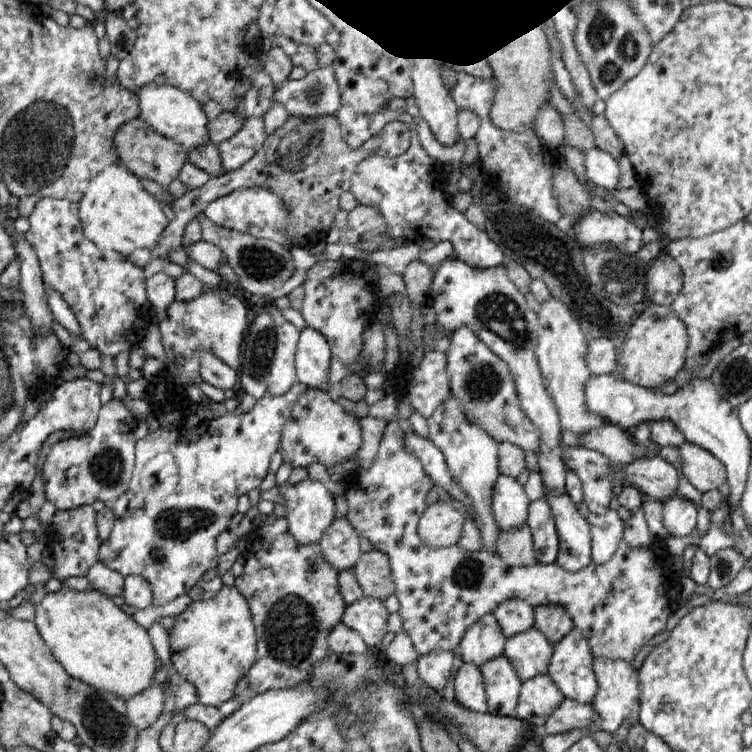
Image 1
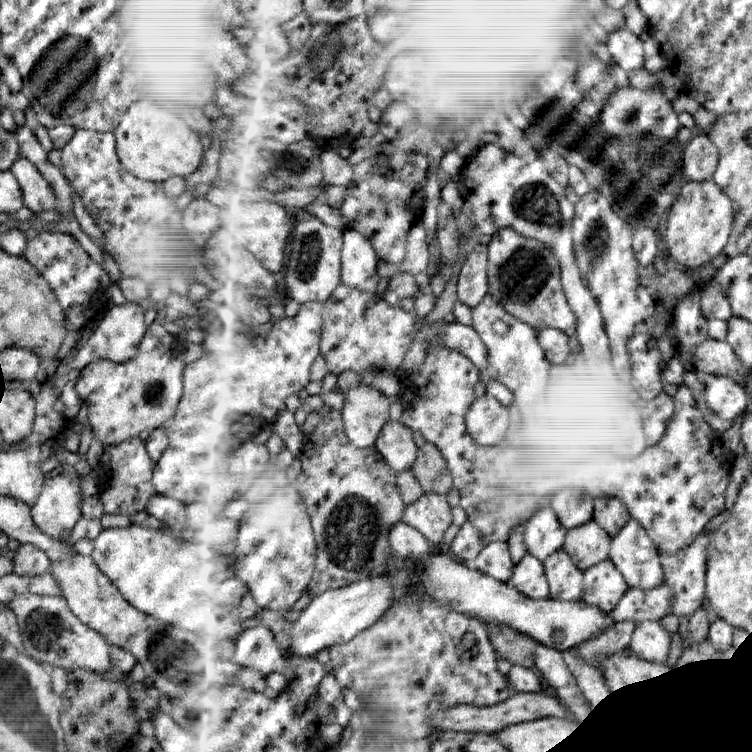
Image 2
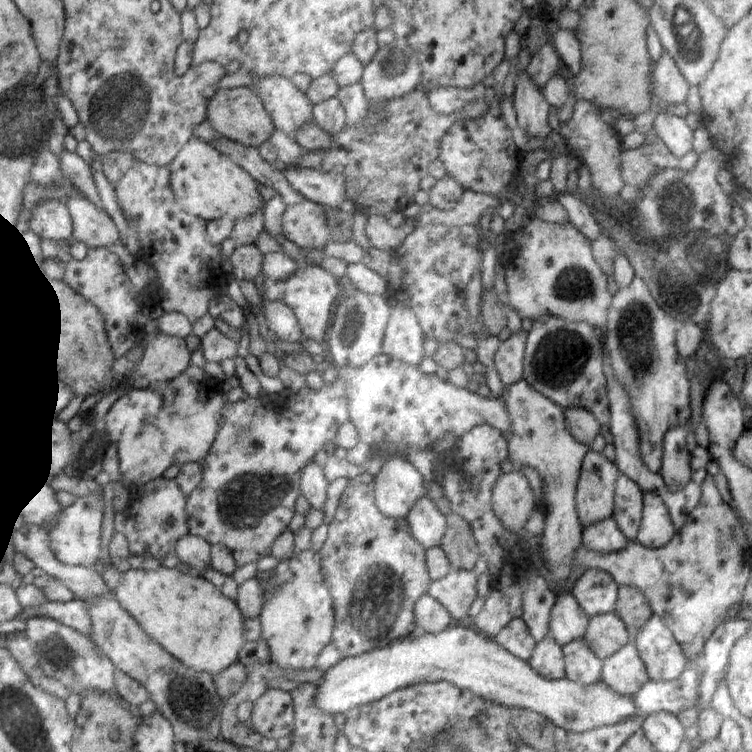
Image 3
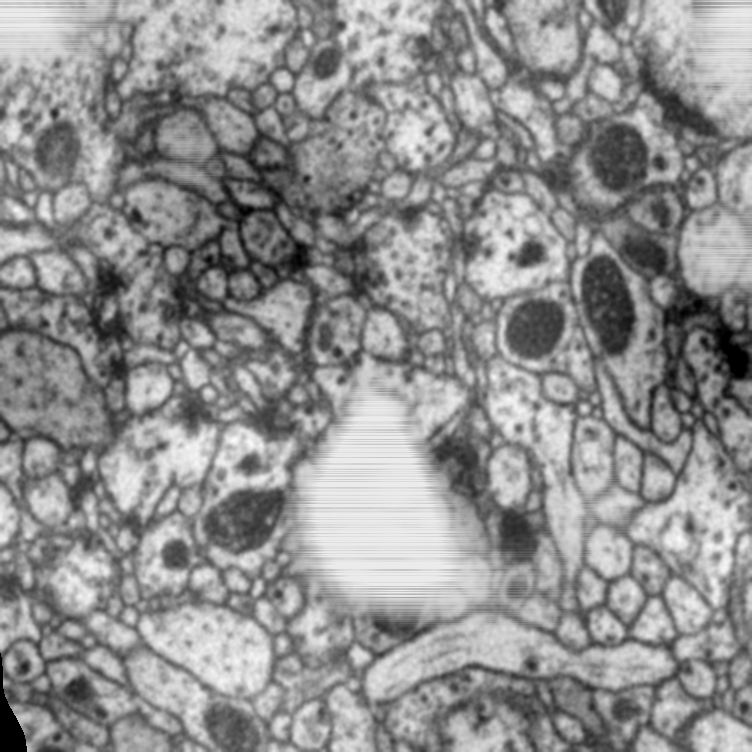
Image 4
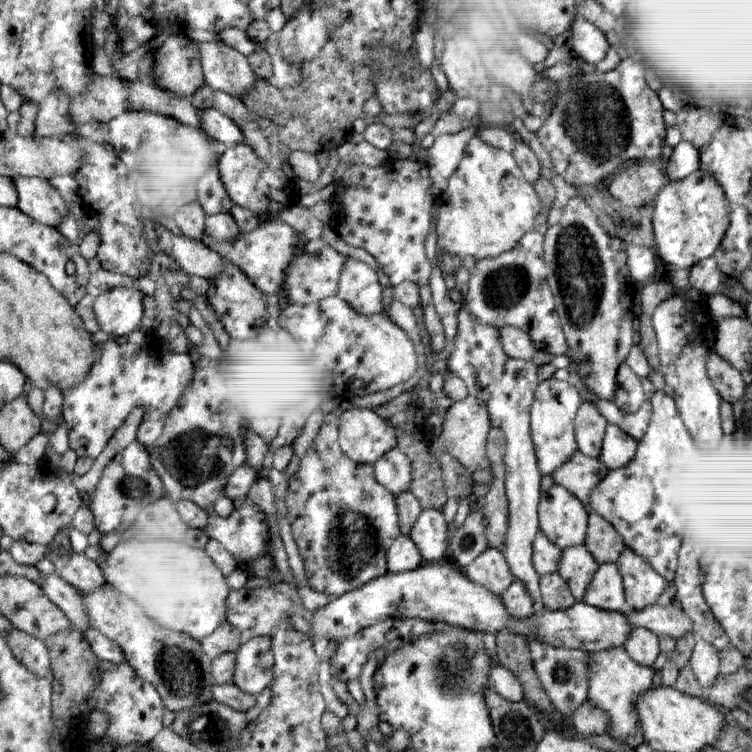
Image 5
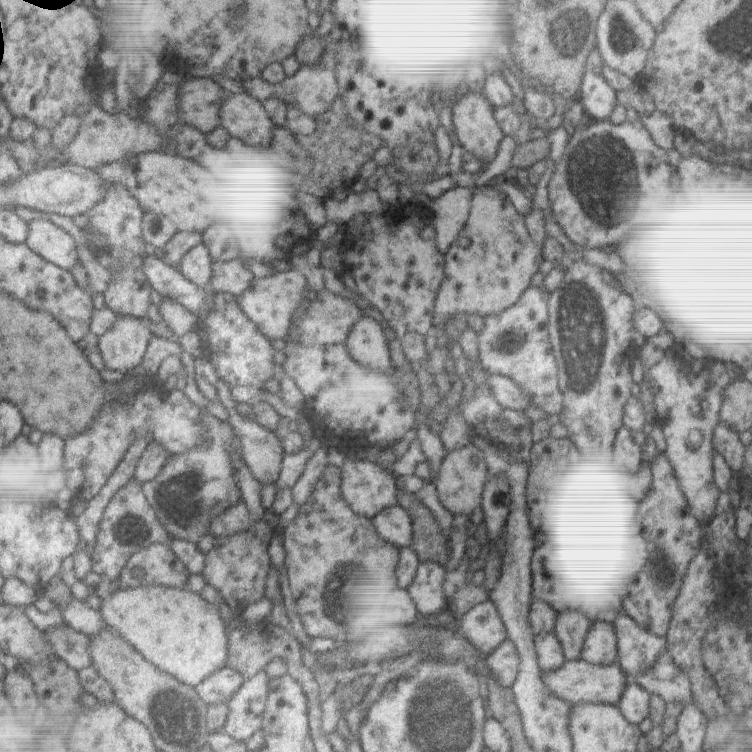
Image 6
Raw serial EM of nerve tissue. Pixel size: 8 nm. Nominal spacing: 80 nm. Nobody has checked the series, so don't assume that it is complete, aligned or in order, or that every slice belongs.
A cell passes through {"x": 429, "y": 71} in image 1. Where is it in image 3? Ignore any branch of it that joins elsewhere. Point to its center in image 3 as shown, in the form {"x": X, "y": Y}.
{"x": 533, "y": 112}

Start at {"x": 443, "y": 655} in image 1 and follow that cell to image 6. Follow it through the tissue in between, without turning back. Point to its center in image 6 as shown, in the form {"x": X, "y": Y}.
{"x": 484, "y": 629}

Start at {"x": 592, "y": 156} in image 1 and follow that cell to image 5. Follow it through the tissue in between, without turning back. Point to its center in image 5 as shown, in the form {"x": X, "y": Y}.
{"x": 590, "y": 43}

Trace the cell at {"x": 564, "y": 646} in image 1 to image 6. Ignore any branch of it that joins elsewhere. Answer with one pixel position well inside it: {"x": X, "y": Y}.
{"x": 639, "y": 650}

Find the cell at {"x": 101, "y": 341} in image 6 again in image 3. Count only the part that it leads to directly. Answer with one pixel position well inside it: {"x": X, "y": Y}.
{"x": 166, "y": 357}

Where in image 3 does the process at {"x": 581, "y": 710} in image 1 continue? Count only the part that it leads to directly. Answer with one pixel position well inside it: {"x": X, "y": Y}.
{"x": 675, "y": 697}

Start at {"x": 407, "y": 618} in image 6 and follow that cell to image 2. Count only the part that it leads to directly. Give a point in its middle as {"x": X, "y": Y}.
{"x": 407, "y": 543}

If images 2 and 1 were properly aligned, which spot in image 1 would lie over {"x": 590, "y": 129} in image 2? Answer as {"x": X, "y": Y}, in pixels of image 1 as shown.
{"x": 553, "y": 244}

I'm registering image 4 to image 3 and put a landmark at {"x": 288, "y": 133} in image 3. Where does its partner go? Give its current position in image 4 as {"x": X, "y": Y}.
{"x": 233, "y": 149}

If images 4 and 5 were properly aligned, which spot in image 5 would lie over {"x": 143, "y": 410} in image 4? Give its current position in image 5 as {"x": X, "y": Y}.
{"x": 111, "y": 337}

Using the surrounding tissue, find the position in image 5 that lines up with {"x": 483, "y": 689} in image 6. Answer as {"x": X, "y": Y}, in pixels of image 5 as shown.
{"x": 490, "y": 637}

